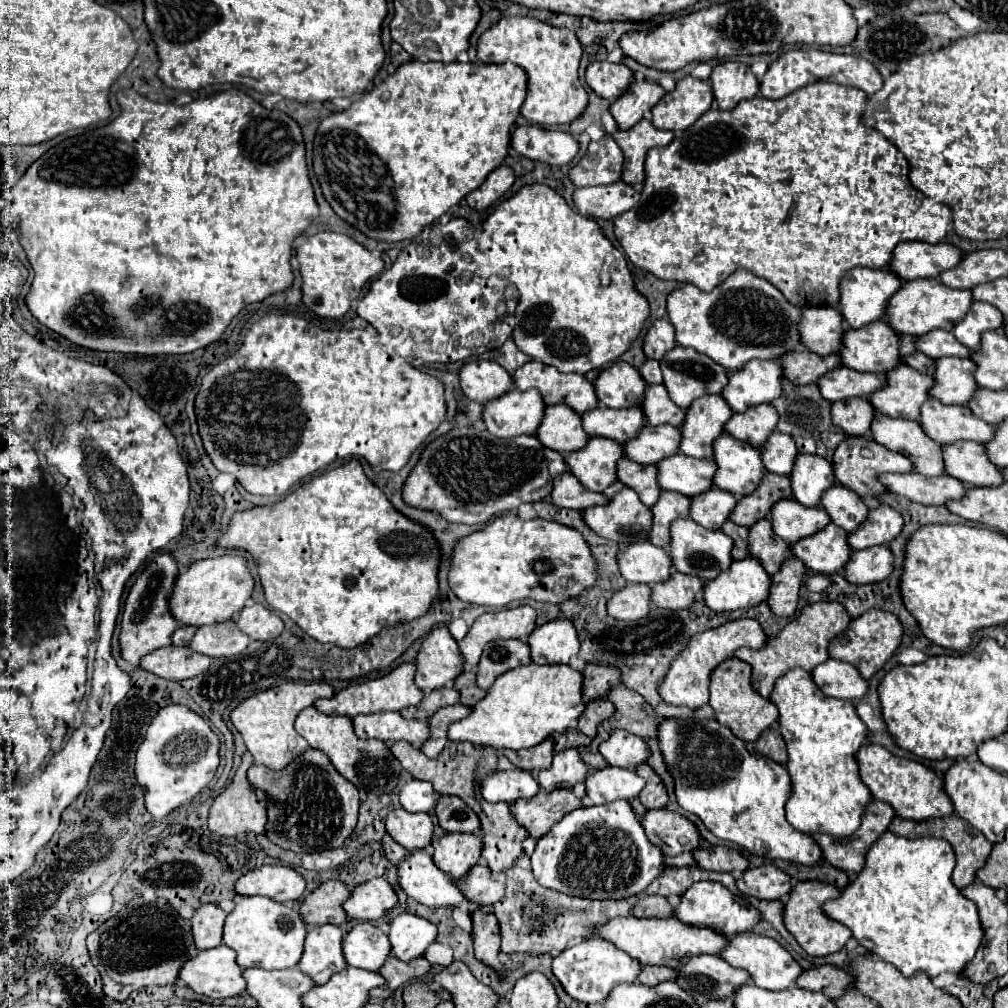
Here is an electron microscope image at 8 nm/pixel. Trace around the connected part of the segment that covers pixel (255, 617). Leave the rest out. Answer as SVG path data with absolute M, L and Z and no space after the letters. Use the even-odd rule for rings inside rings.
M256 602L244 606L244 610L238 616L238 626L252 640L260 640L260 642L272 640L284 632L282 618Z

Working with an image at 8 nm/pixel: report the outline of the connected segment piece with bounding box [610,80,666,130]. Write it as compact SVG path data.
M634 80L632 86L610 106L610 114L622 130L632 128L644 118L644 112L652 110L662 100L664 88L650 80Z

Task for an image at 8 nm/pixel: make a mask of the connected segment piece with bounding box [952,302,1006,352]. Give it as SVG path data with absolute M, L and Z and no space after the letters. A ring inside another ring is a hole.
M976 302L976 306L972 306L972 310L968 312L968 318L964 318L964 322L960 322L960 326L956 326L956 330L952 332L964 346L976 352L980 350L982 334L988 330L1004 330L1004 320L1004 314L996 310L996 306Z

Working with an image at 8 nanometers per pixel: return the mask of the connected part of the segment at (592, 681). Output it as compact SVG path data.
M586 664L584 670L584 700L600 700L606 698L612 686L622 682L620 670L616 666L594 666Z

